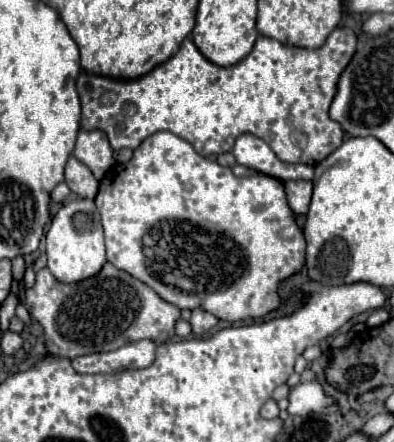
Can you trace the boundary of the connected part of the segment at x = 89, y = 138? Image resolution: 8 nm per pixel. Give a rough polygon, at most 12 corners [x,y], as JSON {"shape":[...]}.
{"shape":[[81,131],[73,155],[103,179],[115,165],[103,131]]}

